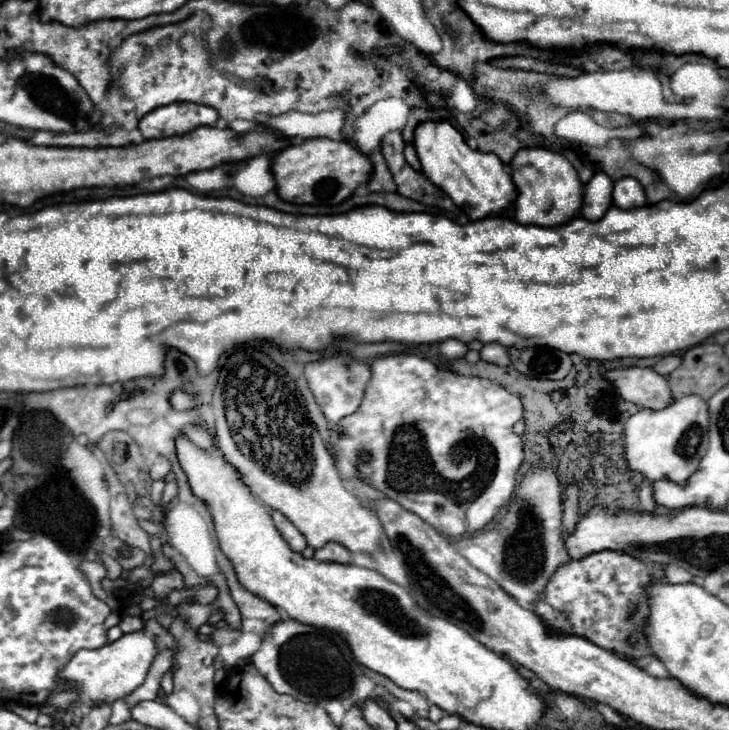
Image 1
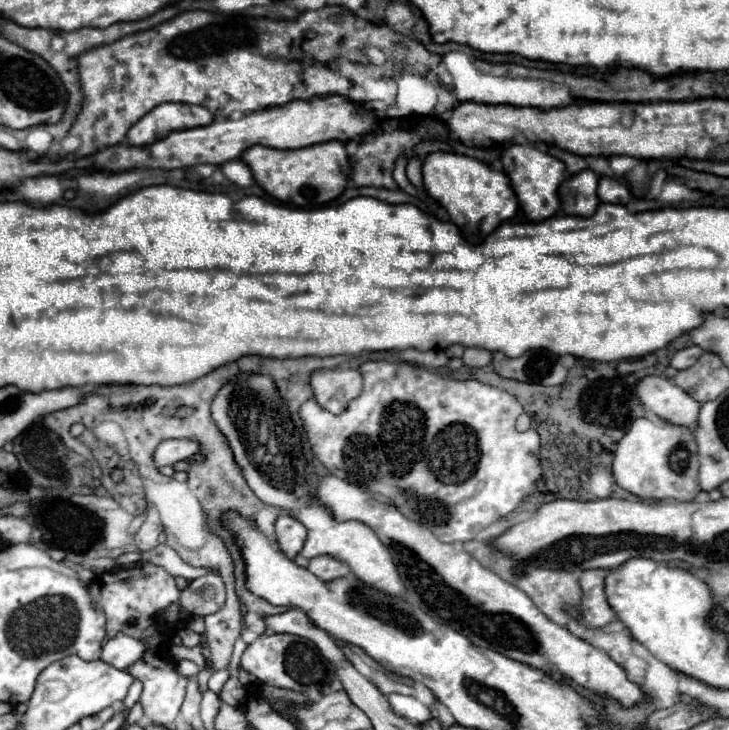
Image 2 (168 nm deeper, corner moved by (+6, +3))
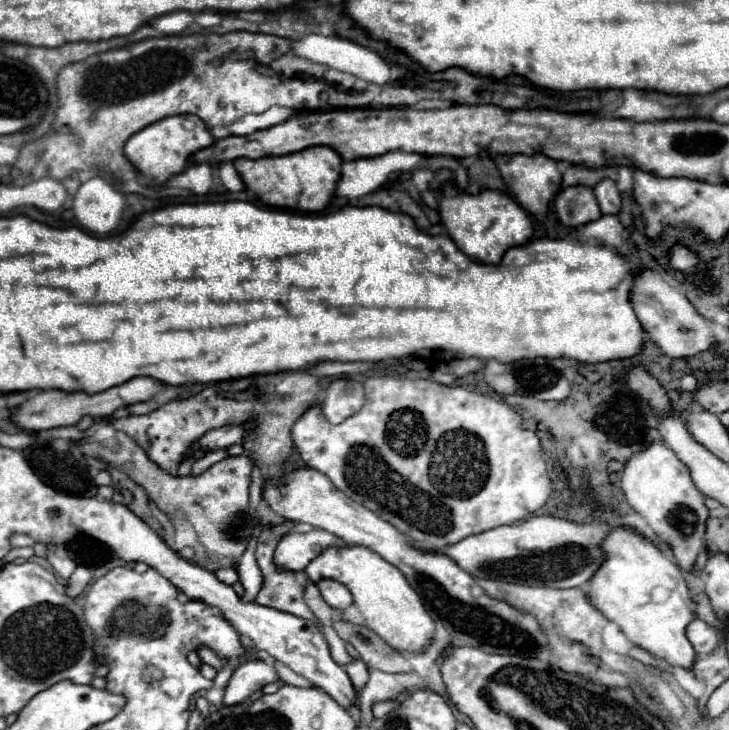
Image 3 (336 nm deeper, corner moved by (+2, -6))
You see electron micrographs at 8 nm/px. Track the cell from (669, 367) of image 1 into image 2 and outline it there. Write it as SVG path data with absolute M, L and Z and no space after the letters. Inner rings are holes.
M690 346L690 348L684 348L684 350L678 350L674 354L674 358L670 360L670 366L678 368L678 370L684 370L684 368L690 368L694 366L694 362L704 354L704 350L700 346Z

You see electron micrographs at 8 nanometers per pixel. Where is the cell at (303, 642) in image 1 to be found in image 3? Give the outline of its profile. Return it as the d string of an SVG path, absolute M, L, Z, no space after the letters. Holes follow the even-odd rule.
M260 659L244 661L230 677L230 683L224 693L224 705L238 705L246 701L254 691L260 691L260 687L276 681L280 681L280 675L272 663Z

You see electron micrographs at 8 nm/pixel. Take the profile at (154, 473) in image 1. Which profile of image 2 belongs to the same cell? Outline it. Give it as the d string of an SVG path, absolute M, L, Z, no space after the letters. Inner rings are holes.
M190 438L164 440L154 452L154 462L156 462L156 466L172 466L180 460L190 458L198 450L200 450L200 442L194 442Z

